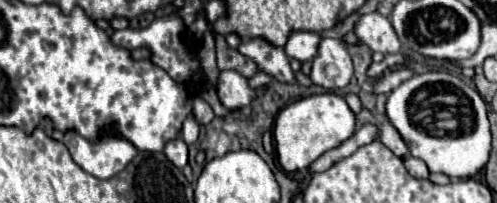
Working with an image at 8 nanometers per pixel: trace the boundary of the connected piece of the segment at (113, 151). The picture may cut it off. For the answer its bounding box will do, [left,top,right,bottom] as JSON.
[64,132,138,180]

